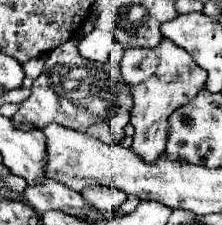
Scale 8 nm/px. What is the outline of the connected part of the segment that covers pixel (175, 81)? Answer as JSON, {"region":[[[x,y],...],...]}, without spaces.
{"region":[[[162,40],[156,48],[128,48],[122,58],[122,78],[126,84],[130,84],[132,96],[134,96],[134,108],[130,114],[130,124],[136,128],[132,152],[140,156],[144,162],[156,162],[156,158],[164,154],[164,148],[168,142],[168,130],[170,130],[168,118],[180,106],[186,106],[200,90],[206,88],[206,72],[186,54],[186,50],[180,50],[176,44]]]}

